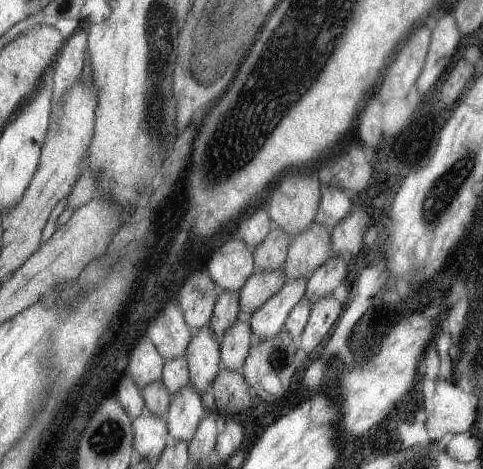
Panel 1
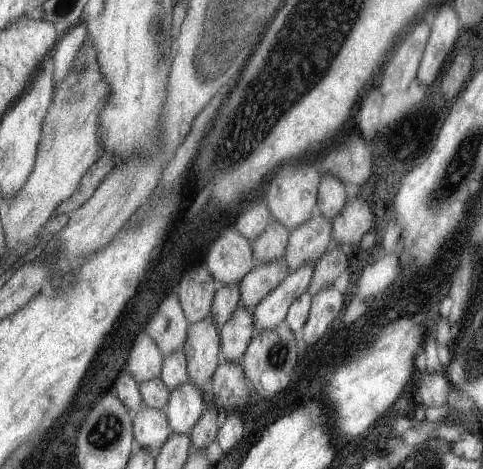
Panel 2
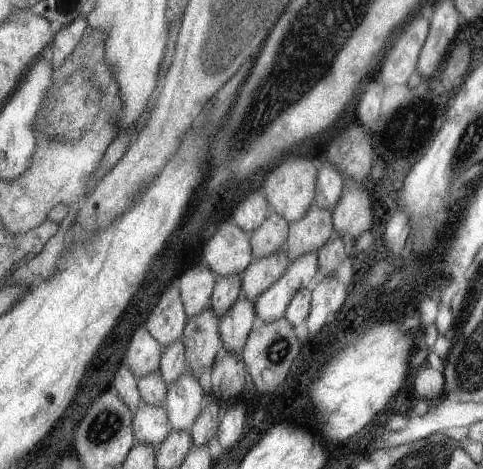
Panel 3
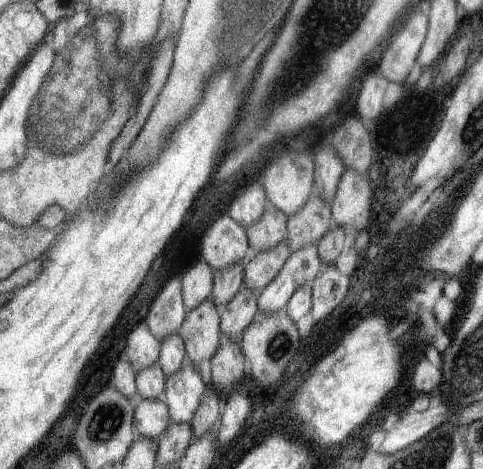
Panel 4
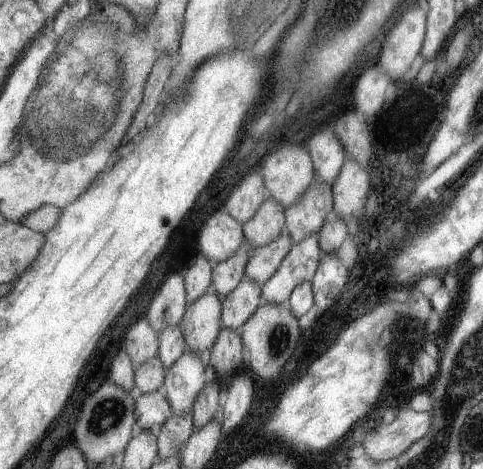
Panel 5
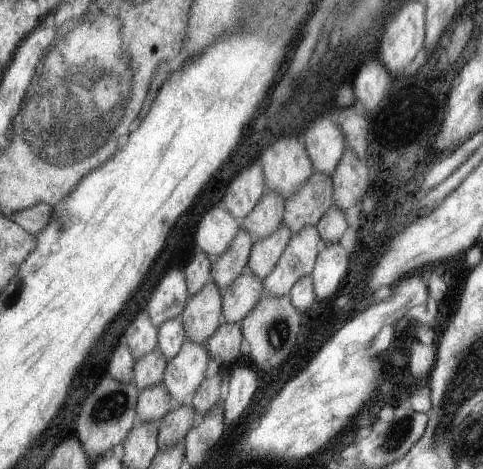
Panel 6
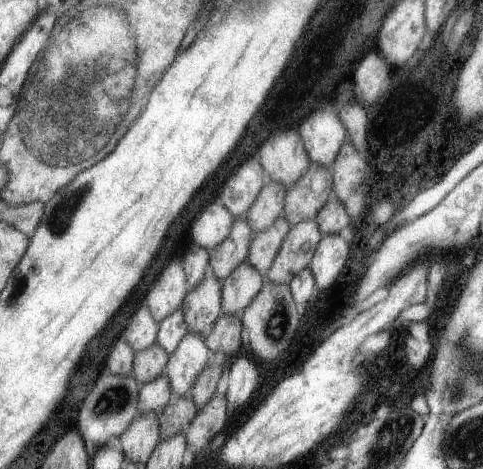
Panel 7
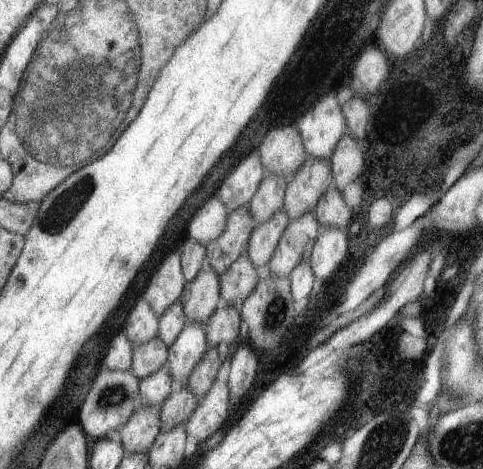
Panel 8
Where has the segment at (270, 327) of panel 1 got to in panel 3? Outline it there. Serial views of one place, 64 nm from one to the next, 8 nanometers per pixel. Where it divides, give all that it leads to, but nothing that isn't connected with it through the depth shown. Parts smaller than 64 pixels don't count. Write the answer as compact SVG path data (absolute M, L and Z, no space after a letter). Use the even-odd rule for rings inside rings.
M308 252L291 262L286 274L282 275L282 278L256 302L253 302L256 321L268 324L284 317L286 307L294 298L294 294L302 288L311 288L318 278L317 254Z

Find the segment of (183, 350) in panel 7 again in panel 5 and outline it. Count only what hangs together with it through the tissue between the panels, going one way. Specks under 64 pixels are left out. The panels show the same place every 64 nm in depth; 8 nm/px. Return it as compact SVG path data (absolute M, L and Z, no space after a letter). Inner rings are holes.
M184 351L170 370L165 371L162 391L176 416L188 416L198 395L205 390L204 366L196 352Z

